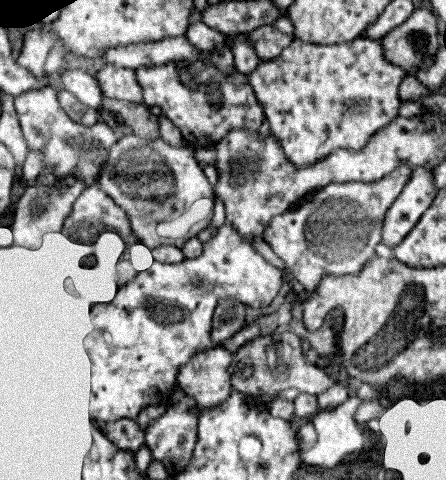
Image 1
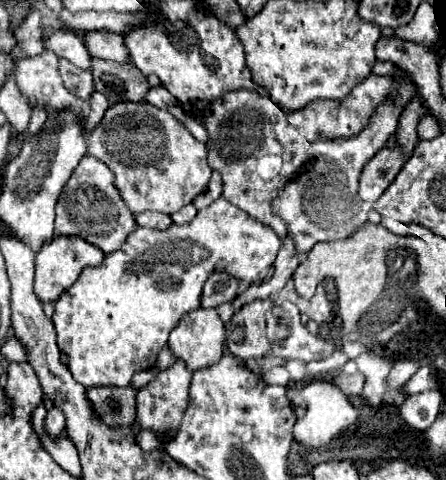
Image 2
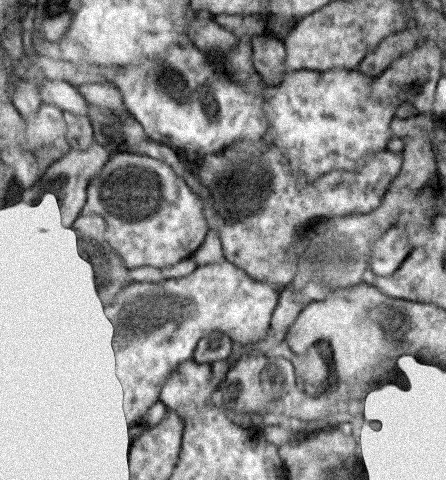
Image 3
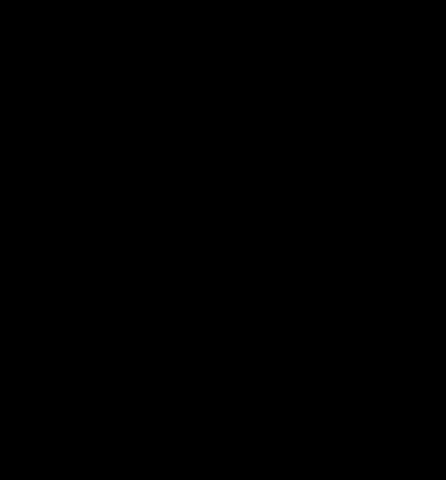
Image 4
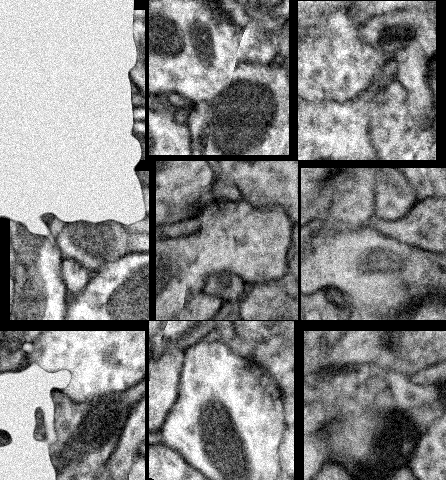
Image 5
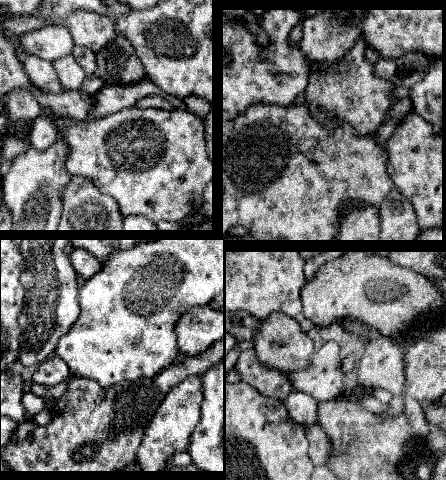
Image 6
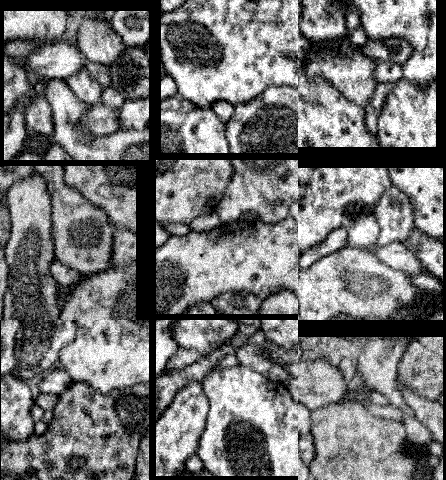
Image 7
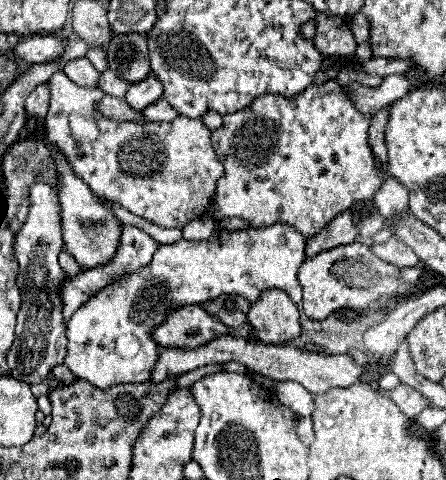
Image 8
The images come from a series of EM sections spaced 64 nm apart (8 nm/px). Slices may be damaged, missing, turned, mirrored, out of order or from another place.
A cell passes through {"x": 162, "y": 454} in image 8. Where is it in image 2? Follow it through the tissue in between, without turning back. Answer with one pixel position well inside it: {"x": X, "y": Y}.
{"x": 161, "y": 405}

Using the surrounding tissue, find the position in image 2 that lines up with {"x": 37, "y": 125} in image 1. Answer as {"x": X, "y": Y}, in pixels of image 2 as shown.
{"x": 33, "y": 92}

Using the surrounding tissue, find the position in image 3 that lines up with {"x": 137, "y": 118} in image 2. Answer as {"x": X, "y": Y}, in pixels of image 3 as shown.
{"x": 137, "y": 172}

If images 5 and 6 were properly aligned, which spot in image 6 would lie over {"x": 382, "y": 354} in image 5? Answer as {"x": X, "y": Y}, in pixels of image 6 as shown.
{"x": 397, "y": 380}

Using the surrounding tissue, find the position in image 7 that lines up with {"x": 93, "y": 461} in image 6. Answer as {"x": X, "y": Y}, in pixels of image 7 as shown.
{"x": 93, "y": 469}

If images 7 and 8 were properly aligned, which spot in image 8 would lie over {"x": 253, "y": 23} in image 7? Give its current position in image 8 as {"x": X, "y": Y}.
{"x": 242, "y": 31}

